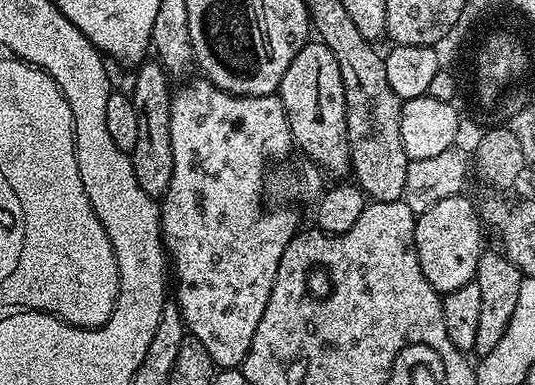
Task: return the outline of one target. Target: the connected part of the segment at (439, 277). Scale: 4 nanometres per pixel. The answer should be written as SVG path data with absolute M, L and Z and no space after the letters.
M458 195L451 199L443 199L440 203L435 203L435 207L427 207L427 211L416 214L417 222L415 223L415 243L417 244L417 254L419 255L419 267L423 271L423 275L427 279L427 283L431 283L431 287L435 287L438 293L444 295L455 291L459 287L463 287L469 281L474 280L477 276L477 268L479 267L479 259L483 252L483 246L481 246L481 221L483 225L483 217L477 214L477 209L471 202L465 198L465 195Z

